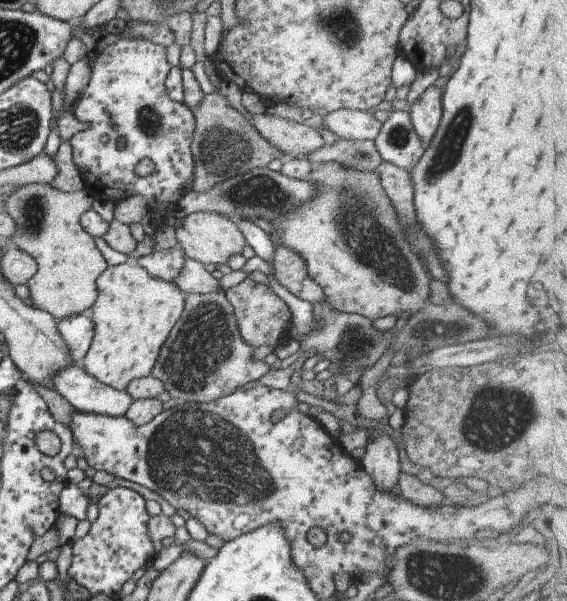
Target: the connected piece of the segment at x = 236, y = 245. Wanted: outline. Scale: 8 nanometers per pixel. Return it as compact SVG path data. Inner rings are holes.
M168 211L168 217L165 224L174 228L177 247L182 249L183 253L191 259L202 264L218 265L226 263L228 257L234 253L241 253L246 245L244 237L236 227L232 219L213 212L196 212L185 216L182 221L178 221Z

